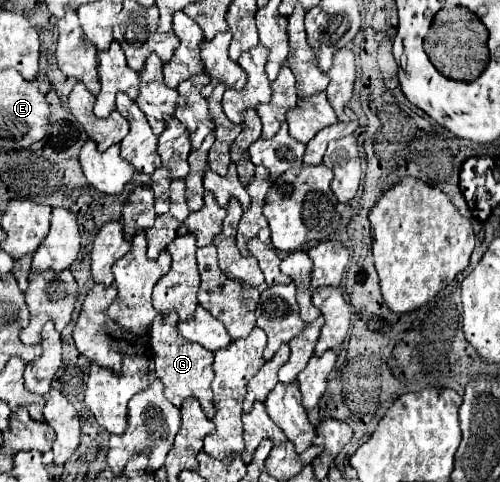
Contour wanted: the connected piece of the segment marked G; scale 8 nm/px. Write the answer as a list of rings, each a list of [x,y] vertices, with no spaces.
[[[168,311],[168,313],[158,313],[150,331],[150,349],[154,357],[154,367],[156,367],[156,377],[164,383],[164,395],[170,399],[176,407],[182,407],[182,401],[186,397],[194,397],[200,401],[202,411],[206,413],[208,419],[214,419],[216,409],[212,403],[212,391],[210,391],[210,381],[214,377],[214,353],[204,349],[198,343],[192,343],[188,339],[182,339],[178,335],[178,313]]]

